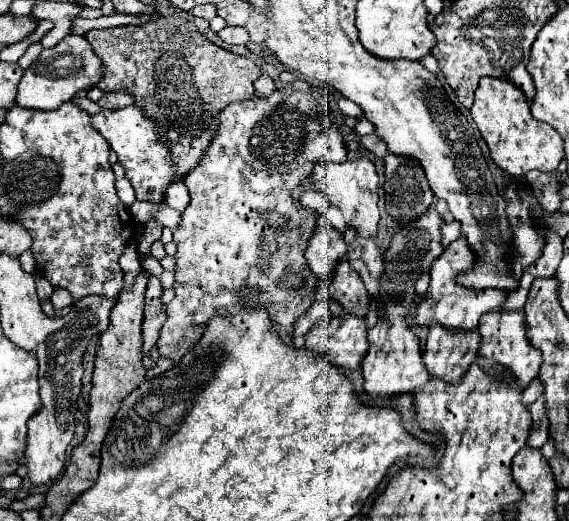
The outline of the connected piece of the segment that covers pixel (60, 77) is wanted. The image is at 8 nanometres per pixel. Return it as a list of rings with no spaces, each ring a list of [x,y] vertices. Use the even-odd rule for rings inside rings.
[[[66,35],[56,47],[44,49],[38,59],[24,71],[18,83],[16,105],[24,109],[42,109],[52,111],[58,109],[60,103],[70,101],[80,89],[94,87],[102,77],[102,63],[92,53],[90,43],[80,35]]]

